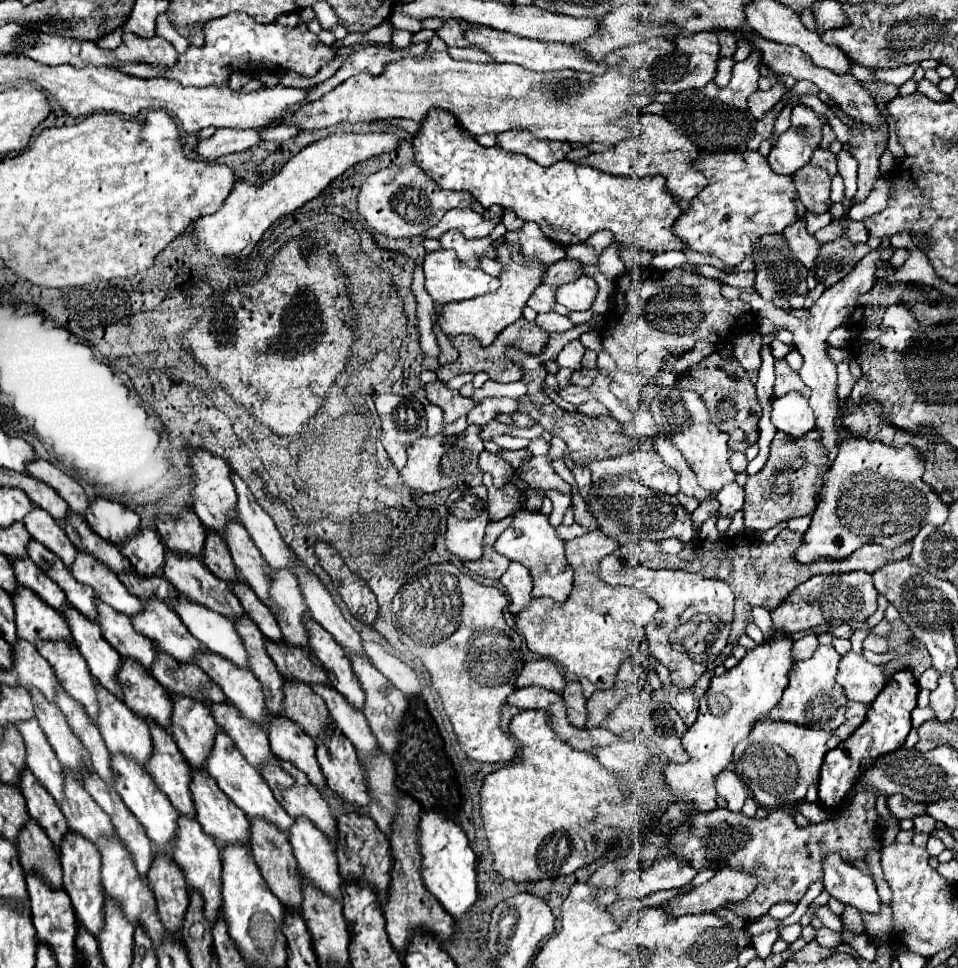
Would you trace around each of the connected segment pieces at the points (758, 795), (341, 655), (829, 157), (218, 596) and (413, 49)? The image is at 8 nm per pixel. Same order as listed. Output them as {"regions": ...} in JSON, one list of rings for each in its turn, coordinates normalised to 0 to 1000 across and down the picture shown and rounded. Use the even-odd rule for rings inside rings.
{"regions":[[[[801,742],[790,746],[782,762],[767,771],[763,793],[796,835],[807,837],[819,829],[836,829],[840,826],[844,810],[855,806],[855,795],[863,779],[863,764],[865,758],[861,754]]],[[[318,638],[318,651],[323,653],[323,667],[335,680],[335,686],[339,688],[339,694],[343,696],[343,705],[360,719],[371,731],[379,731],[381,717],[366,692],[366,684],[360,676],[360,671],[348,661],[343,653],[339,653],[327,638]]],[[[853,155],[853,157],[849,157],[849,161],[847,161],[847,169],[851,169],[851,171],[855,171],[855,174],[861,174],[867,182],[872,182],[874,180],[874,161],[870,159],[870,157],[863,157],[863,155]]],[[[172,572],[172,585],[170,585],[170,595],[181,601],[181,605],[191,612],[197,620],[214,626],[214,628],[220,628],[241,640],[254,636],[254,628],[252,628],[252,622],[247,620],[247,616],[241,612],[239,603],[237,601],[231,601],[231,597],[224,597],[210,579],[206,576],[185,576],[185,572]]],[[[439,43],[439,45],[429,45],[425,50],[419,50],[419,52],[408,52],[404,48],[381,48],[368,56],[362,58],[362,62],[358,64],[358,68],[352,72],[352,76],[343,83],[339,83],[335,89],[331,89],[323,101],[325,103],[331,103],[335,101],[339,95],[348,93],[350,89],[354,89],[356,85],[360,85],[364,79],[371,79],[375,74],[387,74],[387,76],[398,76],[398,72],[402,70],[402,66],[410,64],[410,62],[416,62],[416,60],[423,60],[423,58],[437,58],[442,56],[444,52],[448,50],[446,43]]]]}

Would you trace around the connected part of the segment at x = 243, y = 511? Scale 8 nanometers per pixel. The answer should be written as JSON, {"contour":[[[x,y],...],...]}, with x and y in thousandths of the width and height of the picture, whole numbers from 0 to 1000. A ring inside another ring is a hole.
{"contour":[[[241,486],[241,494],[243,494],[243,502],[247,506],[247,533],[249,533],[249,539],[258,545],[260,554],[264,556],[266,564],[270,566],[270,570],[275,572],[275,576],[279,579],[281,585],[285,585],[287,589],[302,587],[304,581],[306,581],[306,572],[302,570],[300,562],[295,560],[287,539],[268,521],[266,512],[258,504],[258,500],[243,486]]]}

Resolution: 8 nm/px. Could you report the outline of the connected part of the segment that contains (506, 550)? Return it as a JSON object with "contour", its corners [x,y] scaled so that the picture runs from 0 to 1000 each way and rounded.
{"contour":[[[540,529],[535,533],[533,543],[519,556],[517,568],[531,579],[540,579],[548,583],[554,589],[556,595],[556,616],[573,616],[579,622],[590,622],[594,612],[596,612],[596,601],[598,601],[598,589],[590,579],[590,568],[588,568],[588,558],[581,554],[579,545],[573,541],[571,533],[565,529]]]}

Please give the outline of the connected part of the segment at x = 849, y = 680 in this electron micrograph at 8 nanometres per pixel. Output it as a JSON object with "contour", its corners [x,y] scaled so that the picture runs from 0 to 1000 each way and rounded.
{"contour":[[[886,674],[878,680],[874,705],[880,709],[884,723],[909,727],[924,709],[920,688],[905,684],[899,676]]]}

